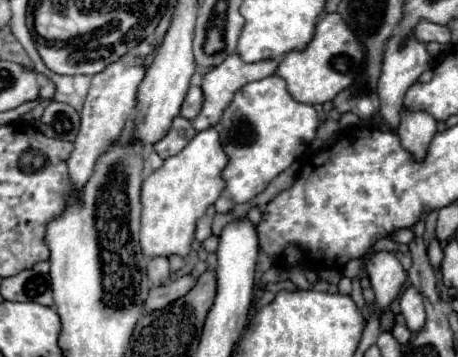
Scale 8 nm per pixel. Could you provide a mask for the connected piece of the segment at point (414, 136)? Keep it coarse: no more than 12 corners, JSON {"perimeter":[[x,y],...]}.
{"perimeter":[[401,110],[397,134],[417,160],[437,132],[425,110]]}

